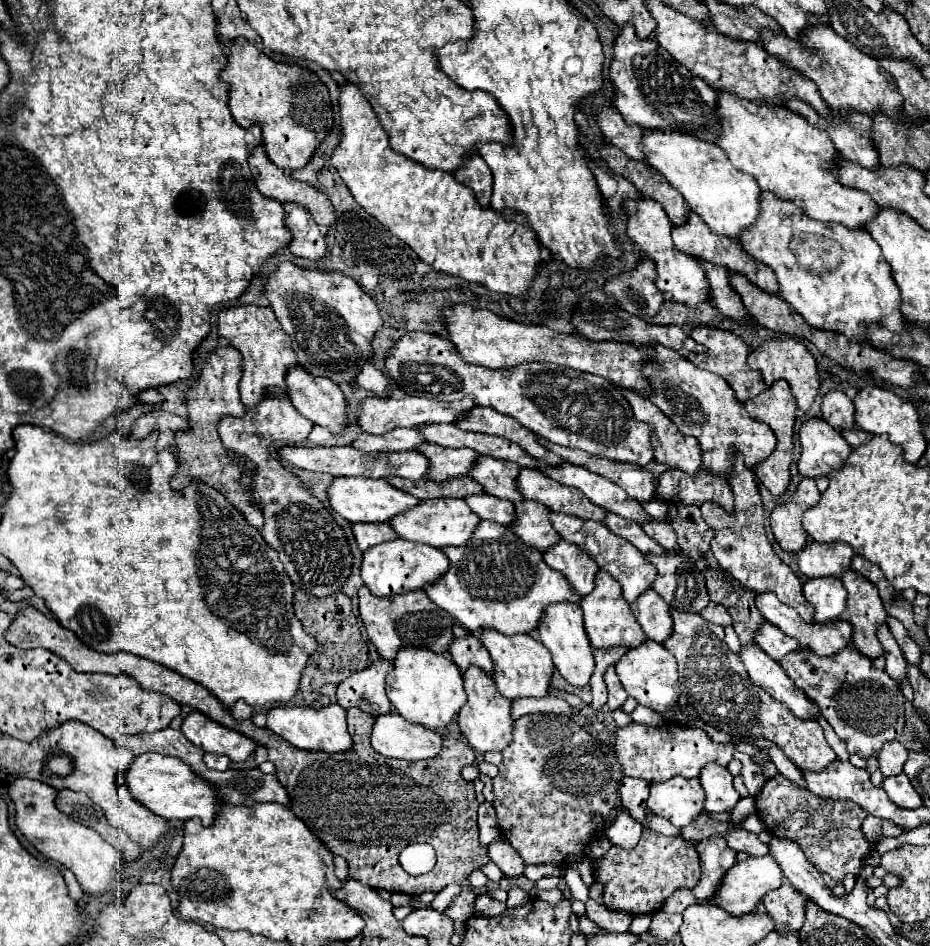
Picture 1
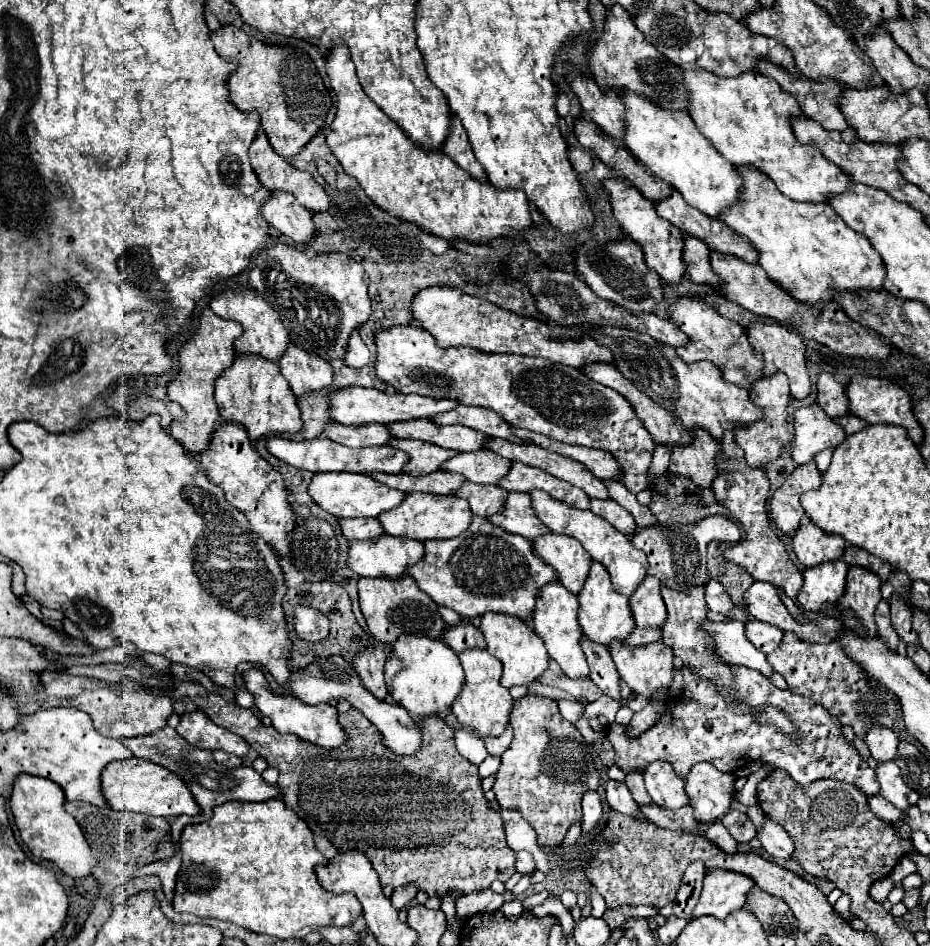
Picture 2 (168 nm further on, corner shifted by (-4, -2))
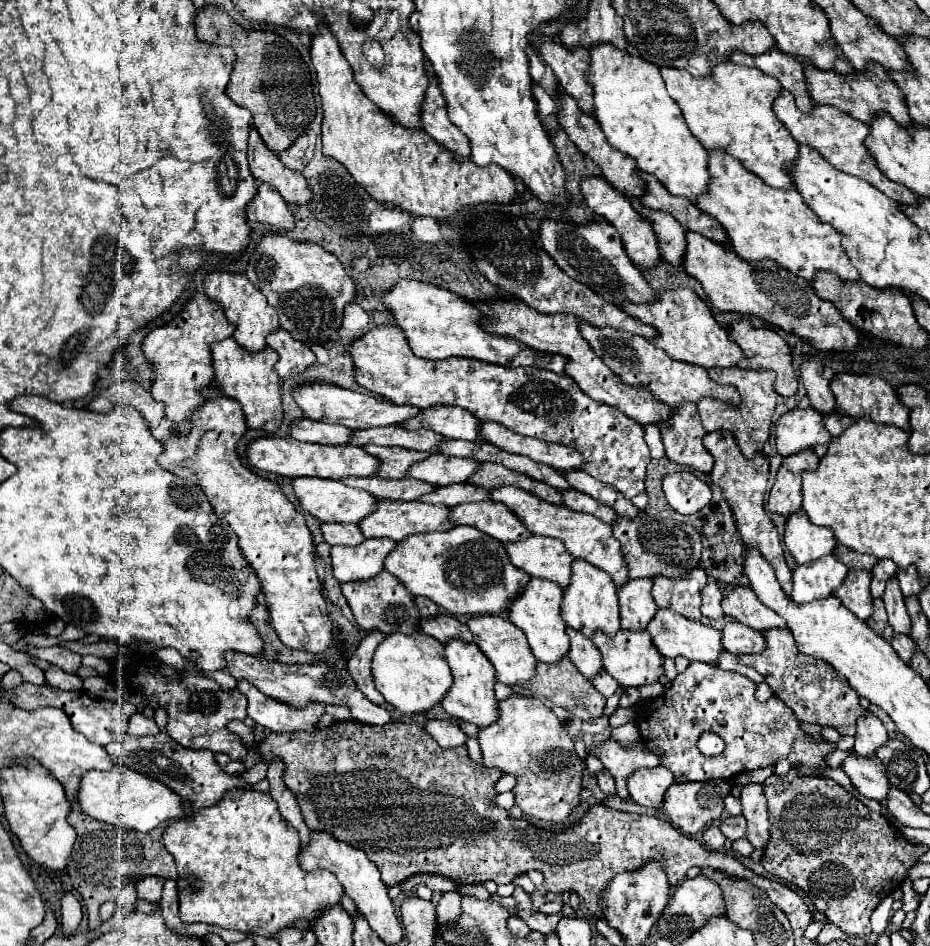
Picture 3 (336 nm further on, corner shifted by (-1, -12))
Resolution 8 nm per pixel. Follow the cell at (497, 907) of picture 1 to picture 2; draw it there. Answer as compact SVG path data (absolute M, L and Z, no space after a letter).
M512 899L512 901L504 901L500 911L508 917L508 919L516 919L524 909L522 909L522 903L518 899Z

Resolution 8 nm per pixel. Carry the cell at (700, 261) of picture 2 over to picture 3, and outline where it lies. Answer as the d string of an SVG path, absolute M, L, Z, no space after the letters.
M631 199L631 203L633 203L633 209L641 217L645 217L653 223L653 231L659 239L663 259L671 261L673 265L681 265L683 263L683 251L685 251L685 229L683 229L683 225L671 213L645 209L639 199Z

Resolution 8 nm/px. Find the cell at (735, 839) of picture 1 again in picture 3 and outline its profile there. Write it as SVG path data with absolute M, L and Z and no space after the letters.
M737 815L737 817L727 817L723 819L723 823L719 825L719 829L723 831L723 835L731 841L741 839L745 835L745 817Z

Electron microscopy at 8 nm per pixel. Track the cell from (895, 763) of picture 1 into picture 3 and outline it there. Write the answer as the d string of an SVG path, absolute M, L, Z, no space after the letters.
M873 713L861 715L857 719L857 733L855 733L855 753L857 755L873 755L881 745L887 743L887 731L879 717Z

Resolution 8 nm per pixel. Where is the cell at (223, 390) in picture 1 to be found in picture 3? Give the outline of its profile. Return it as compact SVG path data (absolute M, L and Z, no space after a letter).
M195 293L183 309L163 327L153 329L143 339L143 353L153 369L151 395L165 403L165 413L181 433L189 431L189 417L201 403L199 389L207 387L213 379L211 343L233 335L233 325L227 321L219 303L211 301L205 293Z

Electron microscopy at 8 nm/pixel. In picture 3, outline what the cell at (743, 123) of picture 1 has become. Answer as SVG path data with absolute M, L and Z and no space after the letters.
M731 61L715 65L713 73L707 77L691 77L689 71L675 67L661 67L661 75L671 99L681 107L693 137L705 149L721 147L729 151L745 169L761 177L769 187L793 187L783 165L797 157L797 141L773 111L773 101L781 91L777 79L757 67L733 65Z

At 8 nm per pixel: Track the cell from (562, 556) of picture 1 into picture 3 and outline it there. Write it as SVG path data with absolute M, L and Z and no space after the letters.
M531 535L521 541L503 543L513 565L531 577L541 577L557 583L561 589L569 583L573 557L567 553L565 545L557 539Z

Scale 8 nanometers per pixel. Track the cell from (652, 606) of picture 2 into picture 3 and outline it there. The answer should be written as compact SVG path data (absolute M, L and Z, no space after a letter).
M633 579L619 587L619 609L623 629L645 629L653 619L657 605L651 597L651 579Z

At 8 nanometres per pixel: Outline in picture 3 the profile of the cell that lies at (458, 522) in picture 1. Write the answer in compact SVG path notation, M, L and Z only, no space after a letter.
M385 499L385 501L377 503L373 513L369 513L365 519L361 519L359 529L367 539L387 537L393 541L401 541L415 533L433 533L433 531L453 529L453 525L447 519L447 511L449 511L449 507L445 507L445 505L427 505L421 501L389 501L389 499Z

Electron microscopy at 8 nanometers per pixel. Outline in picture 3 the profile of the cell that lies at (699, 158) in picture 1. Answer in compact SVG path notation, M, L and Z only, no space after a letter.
M603 43L589 47L589 57L591 61L589 61L587 83L593 87L593 107L595 107L593 115L599 121L601 129L605 131L607 141L621 153L629 153L629 157L637 161L637 167L645 173L655 175L669 189L669 193L697 203L697 195L705 193L705 185L709 181L707 151L691 135L679 105L669 97L659 67L637 55L621 51L615 45L603 45Z

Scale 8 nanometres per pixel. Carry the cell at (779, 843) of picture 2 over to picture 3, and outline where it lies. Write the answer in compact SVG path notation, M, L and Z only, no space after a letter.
M749 783L741 791L743 817L747 819L745 839L757 847L765 849L769 841L769 821L767 821L767 799L761 783Z

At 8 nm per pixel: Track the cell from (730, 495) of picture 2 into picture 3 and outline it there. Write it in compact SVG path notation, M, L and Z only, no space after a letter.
M721 429L713 431L713 433L707 433L703 437L703 443L705 443L707 451L715 457L711 479L713 479L713 483L717 483L723 489L725 497L729 499L729 505L731 505L731 509L735 513L737 527L739 527L743 543L747 547L757 547L763 553L763 557L773 565L783 591L789 595L791 593L791 569L785 563L785 555L783 555L783 547L781 547L781 541L779 541L779 533L777 533L773 521L769 519L769 515L767 515L767 511L763 507L767 475L769 475L769 459L767 459L767 455L757 453L753 459L747 459L741 453L733 433L731 431L721 431Z

